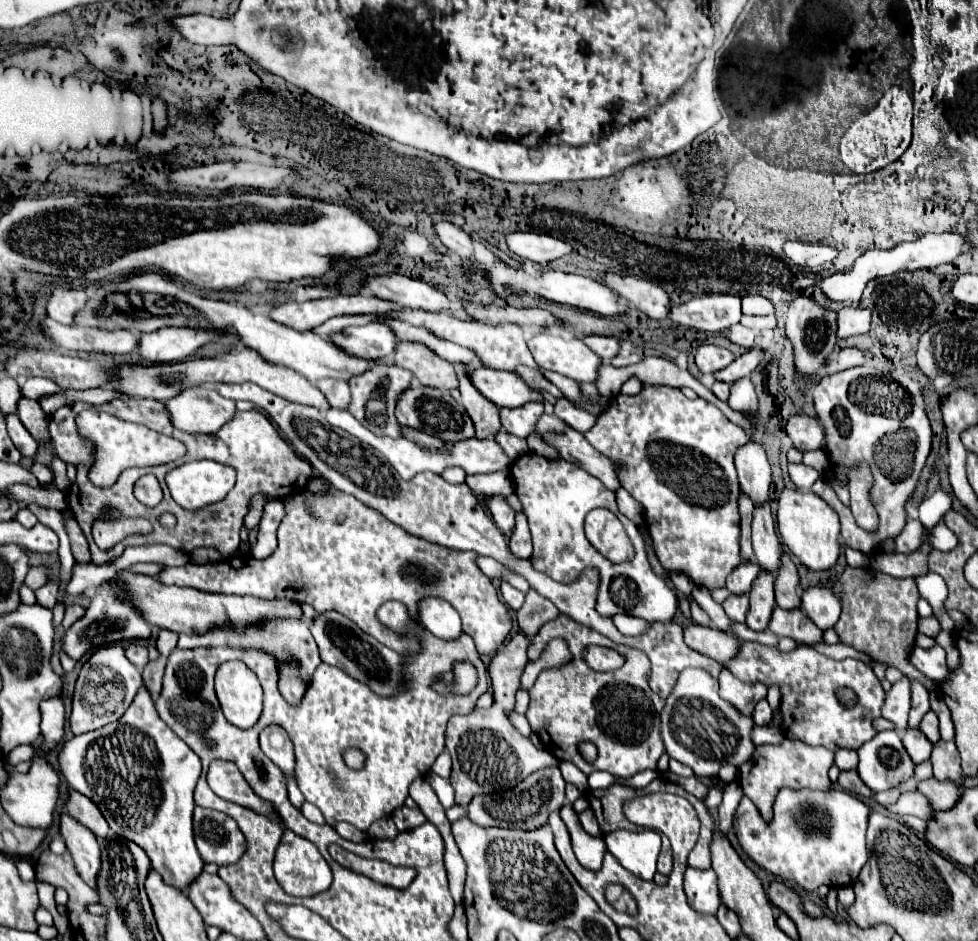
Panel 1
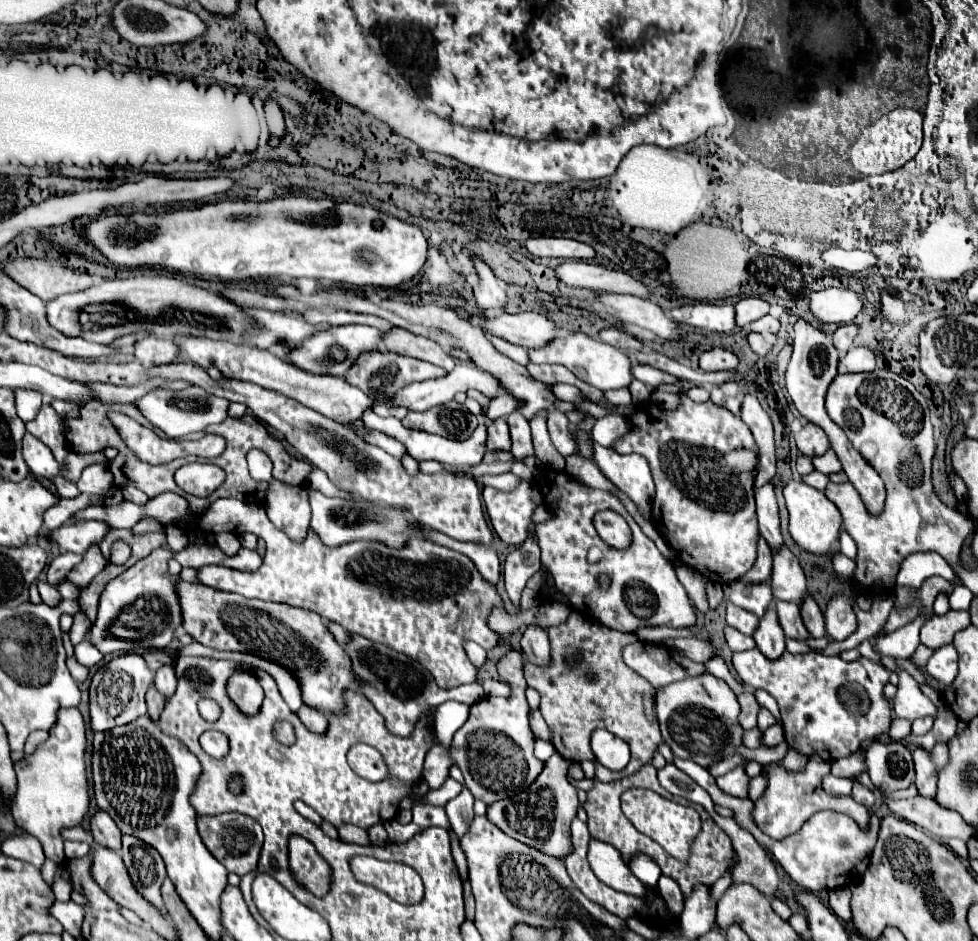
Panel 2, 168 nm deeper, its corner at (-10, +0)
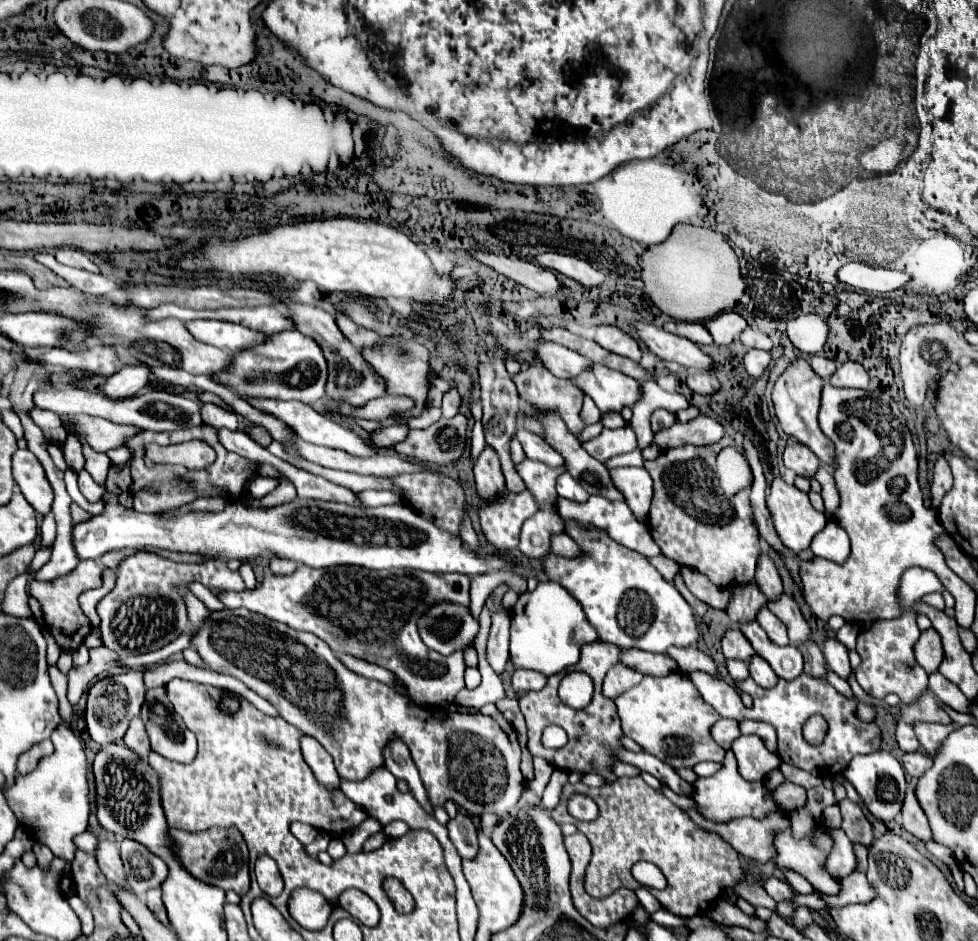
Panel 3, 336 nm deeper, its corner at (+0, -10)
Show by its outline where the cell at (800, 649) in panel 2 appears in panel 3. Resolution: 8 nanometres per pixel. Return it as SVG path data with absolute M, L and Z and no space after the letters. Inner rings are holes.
M756 620L744 622L740 626L740 630L750 640L756 654L760 654L762 658L768 660L768 664L778 674L778 678L792 680L802 674L802 654L796 646L784 646L784 648L776 646L774 642L770 642L770 638L766 636L766 632L762 630L762 626Z

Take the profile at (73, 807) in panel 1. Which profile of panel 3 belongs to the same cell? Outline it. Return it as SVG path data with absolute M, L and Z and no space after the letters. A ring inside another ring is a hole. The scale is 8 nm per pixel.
M100 840L94 856L96 856L96 862L98 862L102 874L108 878L108 882L112 882L112 884L116 884L116 886L128 886L128 884L124 882L124 870L122 870L120 852L118 852L118 848L114 846L114 842Z

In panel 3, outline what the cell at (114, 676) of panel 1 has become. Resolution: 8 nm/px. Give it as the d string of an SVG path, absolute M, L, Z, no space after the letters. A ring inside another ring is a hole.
M128 670L124 674L116 676L106 676L98 680L86 696L86 726L90 732L90 738L98 744L108 744L108 742L118 742L128 730L128 724L134 716L140 714L140 706L144 702L146 686L142 682L142 670Z

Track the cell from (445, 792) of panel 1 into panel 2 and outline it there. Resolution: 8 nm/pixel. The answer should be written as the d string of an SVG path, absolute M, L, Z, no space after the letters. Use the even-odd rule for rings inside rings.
M466 788L454 800L450 800L446 804L446 814L448 814L452 830L458 838L462 838L468 832L468 828L474 820L474 808L472 806L474 806L474 796Z

